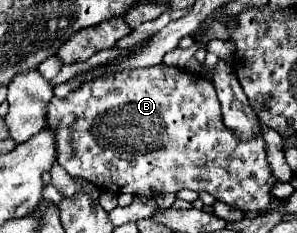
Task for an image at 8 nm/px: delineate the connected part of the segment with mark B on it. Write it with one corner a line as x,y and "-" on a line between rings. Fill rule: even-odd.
165,63
113,73
83,85
65,99
53,97
47,123
57,139
57,163
71,177
85,179
101,191
141,197
157,197
181,189
207,191
215,199
247,213
259,213
271,203
271,187
277,181
271,177
263,137
259,135
241,143
233,131
221,123
221,105
217,103
215,87
203,75
193,75

